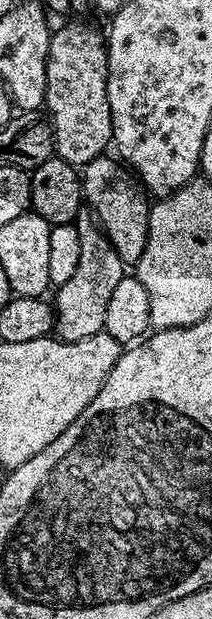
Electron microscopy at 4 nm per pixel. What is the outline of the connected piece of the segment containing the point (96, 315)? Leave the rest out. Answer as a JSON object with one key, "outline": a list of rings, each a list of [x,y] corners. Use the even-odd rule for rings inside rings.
{"outline":[[[83,211],[78,214],[76,222],[80,235],[80,263],[68,283],[57,286],[55,297],[52,297],[52,325],[57,336],[63,341],[79,341],[88,339],[88,335],[96,335],[104,330],[104,315],[108,312],[108,299],[112,296],[112,290],[116,283],[124,275],[124,264],[120,255],[113,249],[112,243],[107,239],[105,231],[95,220],[93,212]]]}

